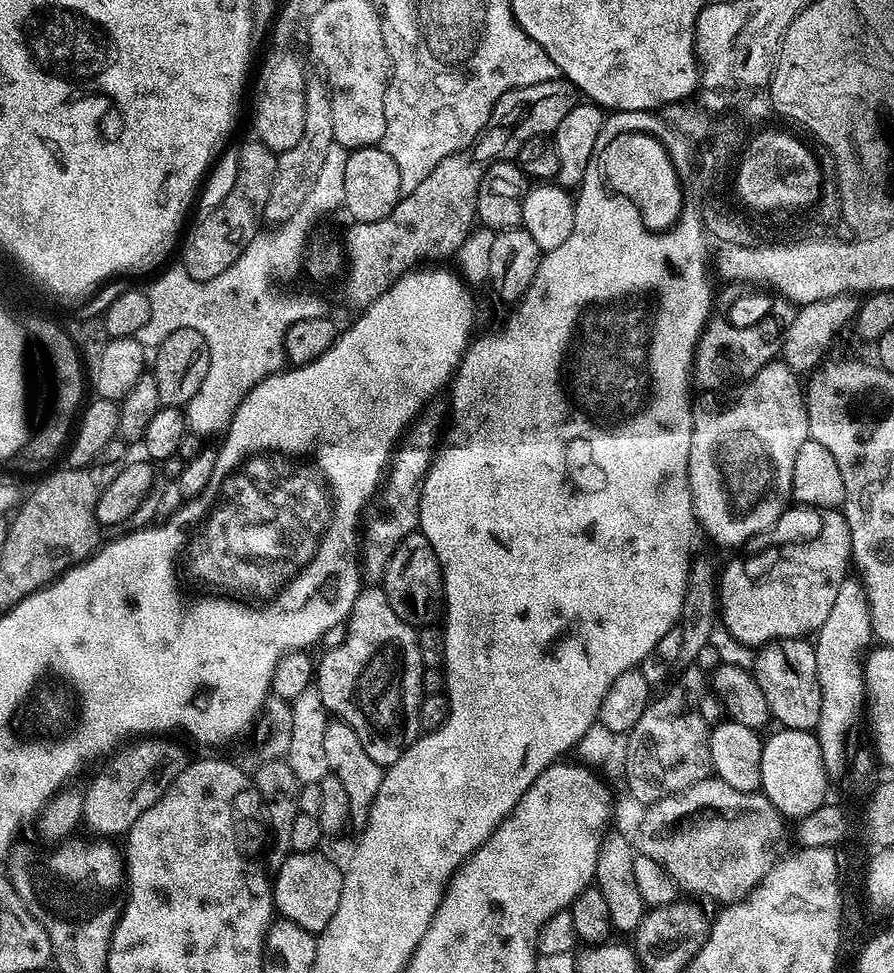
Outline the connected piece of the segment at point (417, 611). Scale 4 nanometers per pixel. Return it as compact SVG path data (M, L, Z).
M419 530L412 532L396 547L390 558L388 568L382 577L382 587L386 598L390 598L390 606L394 606L394 614L398 618L412 622L415 616L424 620L420 622L436 622L441 619L444 610L444 579L438 558L434 554L434 546L426 542Z

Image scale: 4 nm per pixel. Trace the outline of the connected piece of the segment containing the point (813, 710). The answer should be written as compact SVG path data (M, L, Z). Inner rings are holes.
M807 639L772 640L755 653L756 661L750 664L752 677L758 682L766 698L768 710L777 725L810 732L818 722L822 694L818 686L816 649Z

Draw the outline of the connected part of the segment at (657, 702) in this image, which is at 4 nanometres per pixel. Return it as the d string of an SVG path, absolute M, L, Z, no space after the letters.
M688 684L659 696L649 703L642 718L627 733L629 746L623 764L622 776L628 779L627 795L645 806L674 796L713 775L708 745L710 724L700 712L702 692Z

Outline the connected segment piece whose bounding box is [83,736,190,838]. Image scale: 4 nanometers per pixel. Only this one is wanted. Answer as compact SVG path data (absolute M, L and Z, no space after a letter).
M150 736L142 740L133 741L132 746L119 747L104 763L104 768L97 774L90 786L85 787L83 812L85 825L89 825L94 831L108 834L110 838L116 834L126 834L132 828L134 822L141 817L149 808L154 806L162 798L162 794L174 782L174 778L181 773L188 763L190 756L187 756L185 750L172 739L166 736Z

